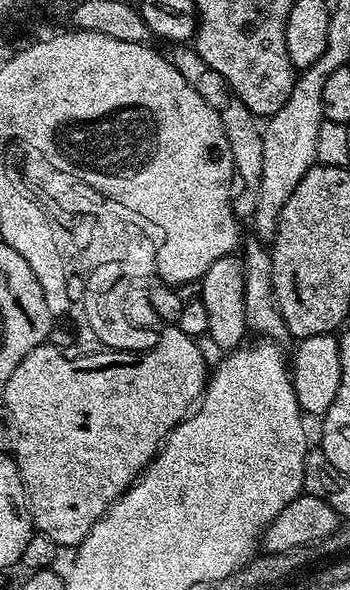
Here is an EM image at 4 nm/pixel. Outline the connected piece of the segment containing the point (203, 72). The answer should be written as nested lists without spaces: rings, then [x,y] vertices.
[[[178,44],[174,46],[169,53],[169,58],[179,73],[183,74],[187,83],[191,85],[207,105],[220,113],[220,120],[223,121],[224,133],[227,135],[227,141],[231,148],[234,174],[242,185],[249,191],[249,197],[236,196],[233,201],[233,213],[238,220],[245,221],[252,218],[254,209],[257,208],[256,194],[259,181],[262,179],[263,171],[263,141],[262,130],[259,121],[246,107],[241,99],[233,95],[232,91],[226,85],[226,79],[221,73],[216,73],[201,57],[199,57],[196,48],[188,44]]]

